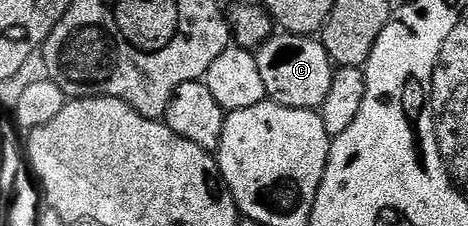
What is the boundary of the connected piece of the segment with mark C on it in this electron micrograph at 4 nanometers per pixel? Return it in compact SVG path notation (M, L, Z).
M275 33L257 48L256 65L260 65L260 74L269 102L279 103L288 109L305 111L321 109L324 97L328 97L328 89L332 85L336 70L321 38L289 33Z

